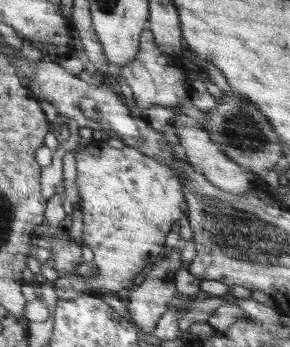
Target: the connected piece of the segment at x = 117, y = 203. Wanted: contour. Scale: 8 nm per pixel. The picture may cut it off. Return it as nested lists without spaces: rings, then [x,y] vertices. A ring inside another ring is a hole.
[[[107,141],[91,142],[75,154],[76,186],[84,223],[80,243],[94,253],[98,274],[95,277],[58,277],[54,289],[60,300],[87,294],[116,292],[125,295],[135,286],[136,274],[157,261],[172,222],[184,214],[180,210],[185,193],[179,168],[156,163],[128,145],[118,149],[107,144]]]

